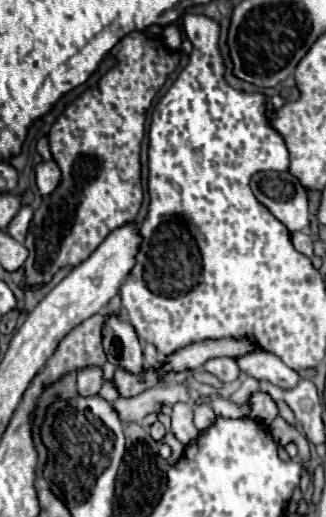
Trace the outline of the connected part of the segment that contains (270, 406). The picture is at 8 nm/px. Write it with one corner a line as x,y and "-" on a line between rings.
256,390
256,392
248,398
248,404
250,404
250,416
252,416
256,422
264,424
264,426
268,426
268,424
278,416
278,406
276,406
276,402
270,398
270,394
266,394
266,392

